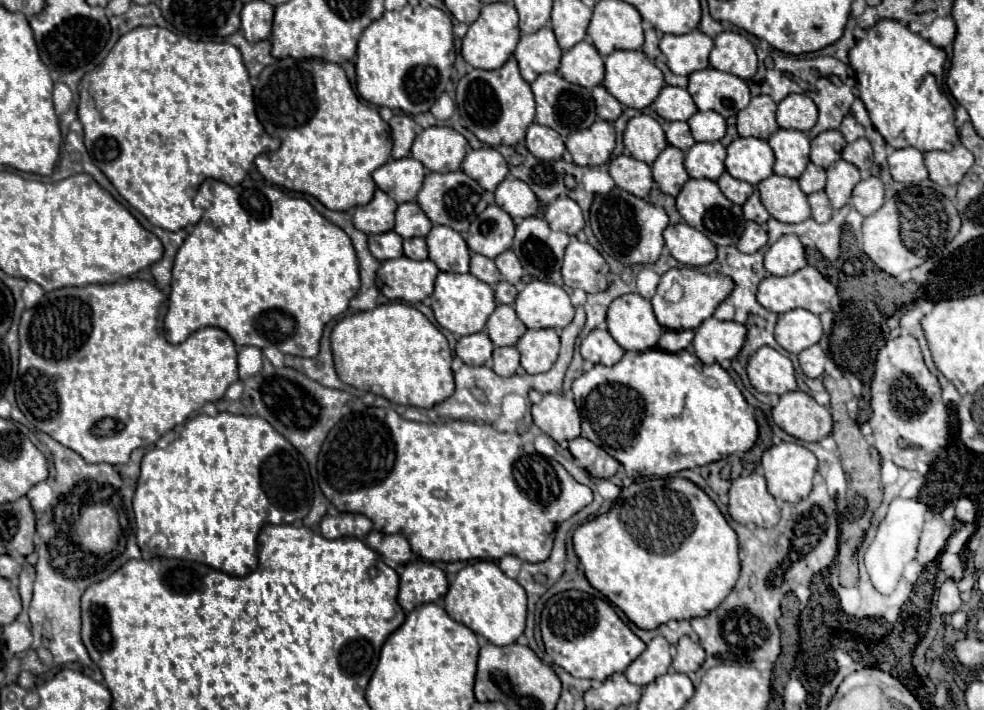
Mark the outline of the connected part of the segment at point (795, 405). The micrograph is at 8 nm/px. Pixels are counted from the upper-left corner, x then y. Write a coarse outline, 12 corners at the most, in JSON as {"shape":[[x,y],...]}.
{"shape":[[801,390],[773,408],[781,430],[805,442],[833,432],[831,412]]}

